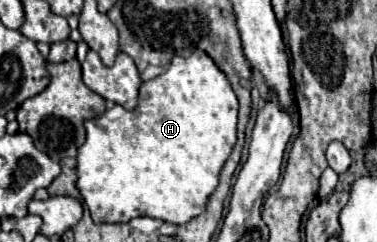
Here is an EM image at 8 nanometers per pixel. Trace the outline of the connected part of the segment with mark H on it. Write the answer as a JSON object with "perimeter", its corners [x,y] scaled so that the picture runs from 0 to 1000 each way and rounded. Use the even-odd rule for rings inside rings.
{"perimeter":[[[517,211],[491,244],[459,236],[448,285],[385,335],[374,351],[369,434],[353,459],[300,434],[273,475],[231,492],[231,574],[204,616],[204,781],[236,855],[241,905],[252,921],[337,921],[353,897],[390,888],[480,930],[533,888],[581,756],[586,690],[623,599],[629,450],[634,426],[602,318],[549,219]]]}

